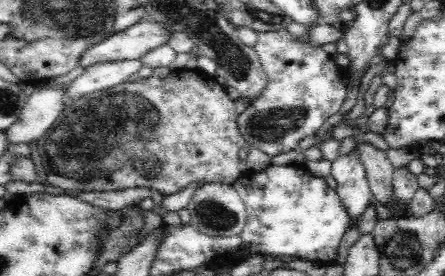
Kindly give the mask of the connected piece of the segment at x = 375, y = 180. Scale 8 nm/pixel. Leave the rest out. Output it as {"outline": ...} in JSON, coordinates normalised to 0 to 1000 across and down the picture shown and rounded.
{"outline":[[[800,511],[813,540],[813,587],[825,605],[825,656],[840,725],[872,750],[881,768],[881,793],[921,797],[933,783],[919,736],[897,736],[888,707],[881,649],[888,612],[863,547],[843,536],[822,511]]]}

